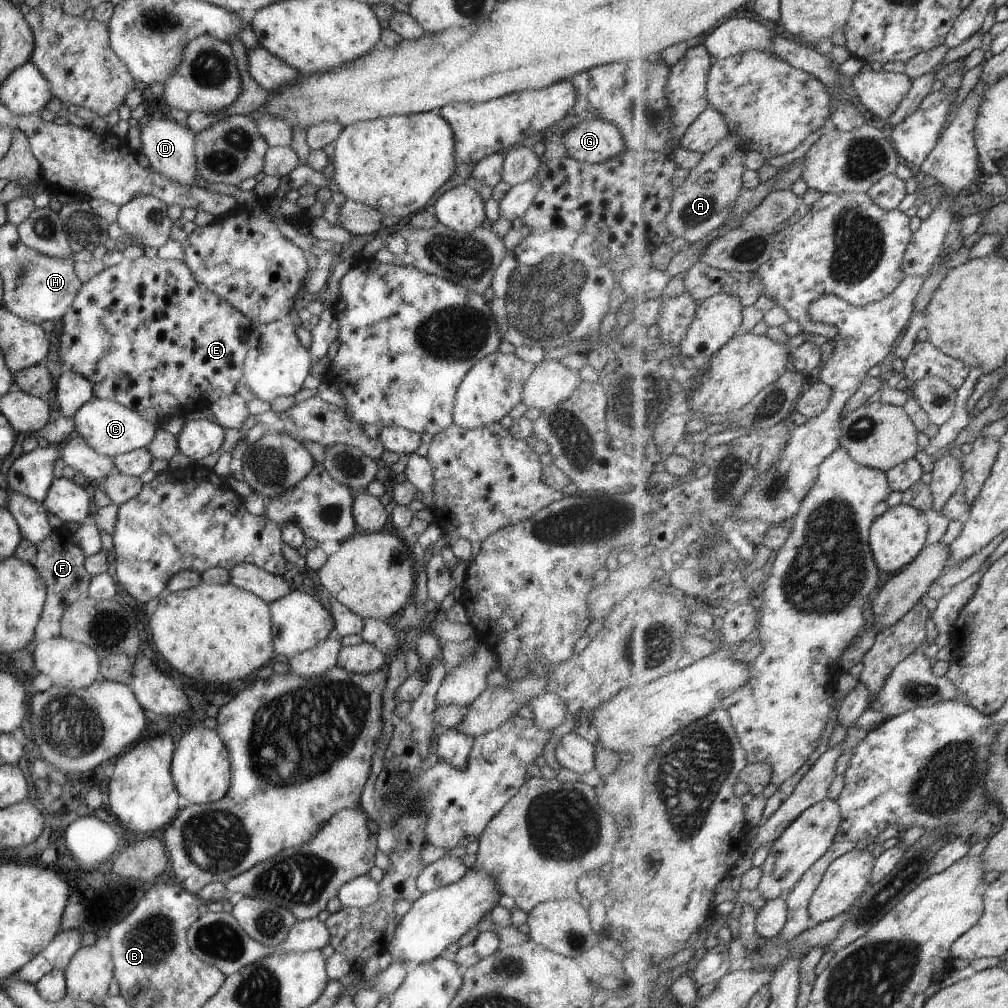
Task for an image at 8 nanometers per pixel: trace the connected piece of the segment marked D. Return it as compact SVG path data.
M150 119L140 127L140 149L139 158L147 166L157 171L166 179L178 182L185 186L194 185L196 172L196 160L194 157L194 132L183 128L175 120Z

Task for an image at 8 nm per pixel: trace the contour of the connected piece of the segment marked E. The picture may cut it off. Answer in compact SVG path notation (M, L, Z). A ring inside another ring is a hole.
M141 255L135 259L121 259L119 264L105 267L100 273L94 274L89 280L81 283L75 298L62 314L61 331L59 334L58 355L62 364L62 371L73 371L85 377L91 385L93 397L107 399L111 402L133 409L141 418L155 424L157 428L167 419L185 420L189 414L196 414L210 402L218 398L229 396L235 390L235 384L242 382L242 364L247 352L247 337L252 327L248 318L234 309L226 300L214 292L201 286L184 261L178 259L149 258Z

